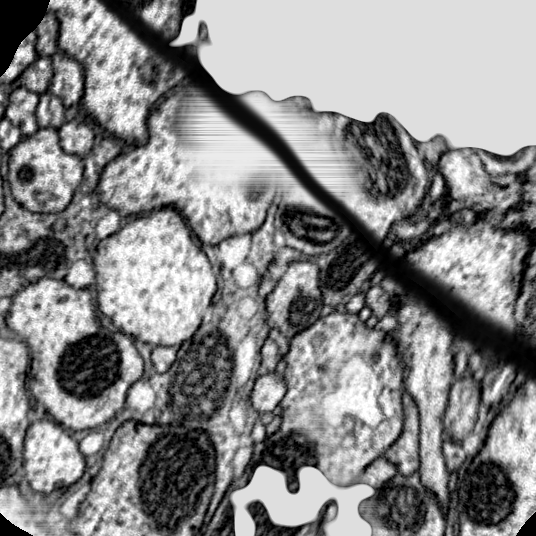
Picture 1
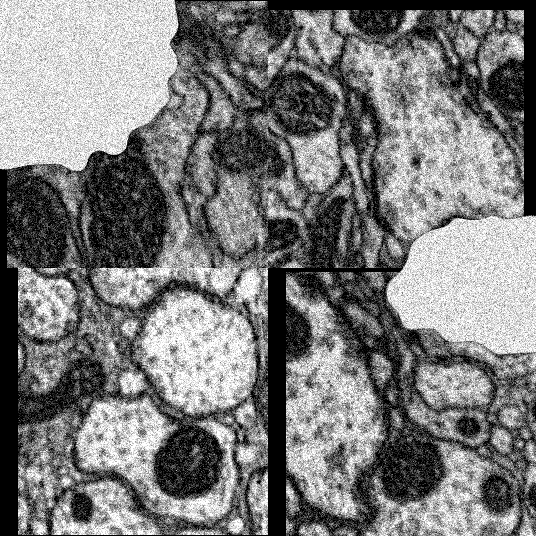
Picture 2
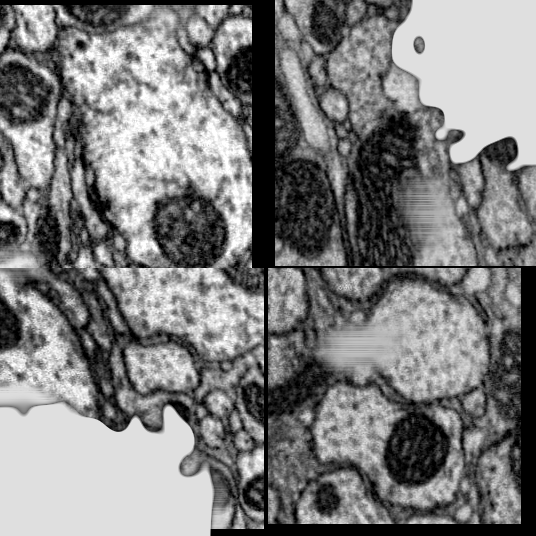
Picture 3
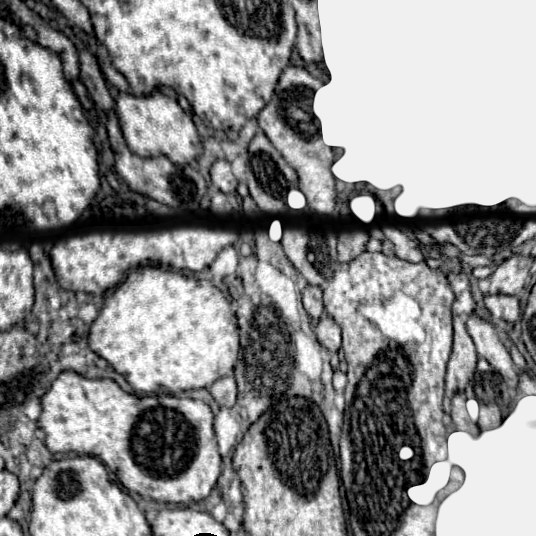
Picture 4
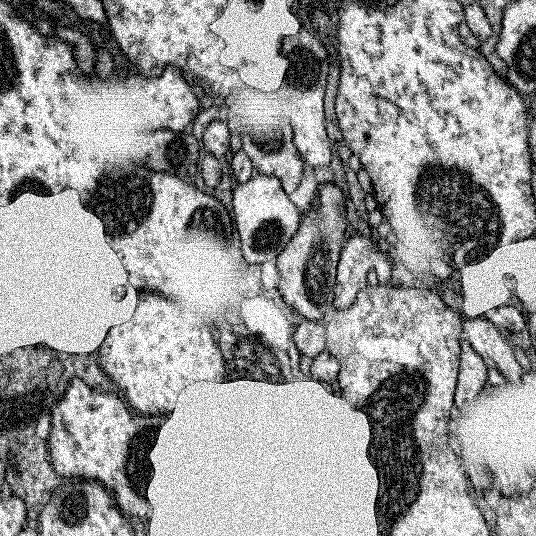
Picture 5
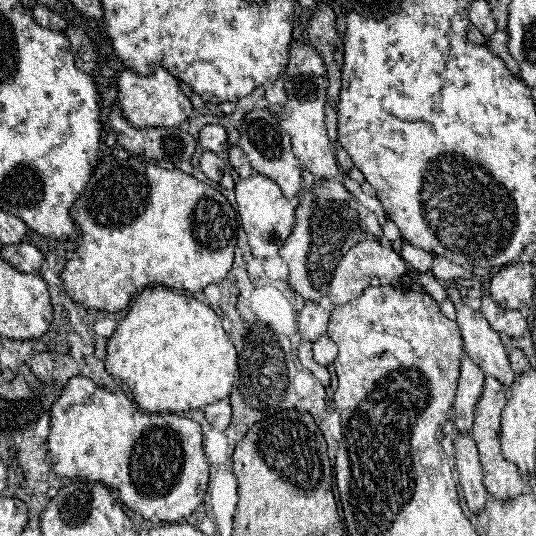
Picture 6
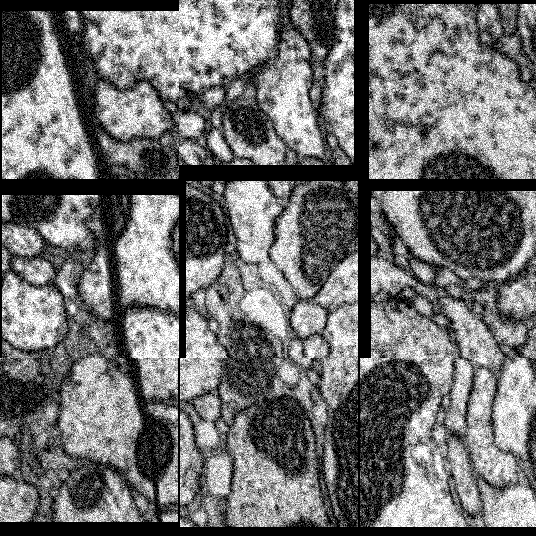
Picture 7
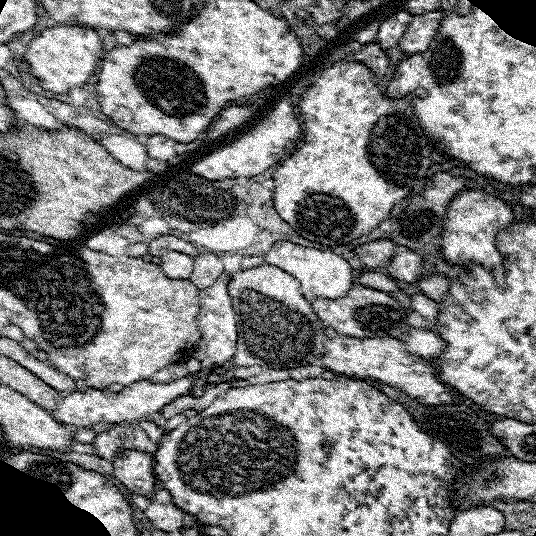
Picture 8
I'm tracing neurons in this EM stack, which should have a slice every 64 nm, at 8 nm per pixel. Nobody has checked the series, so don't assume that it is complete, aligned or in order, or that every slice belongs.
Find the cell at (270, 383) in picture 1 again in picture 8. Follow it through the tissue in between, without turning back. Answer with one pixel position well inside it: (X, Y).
(173, 265)

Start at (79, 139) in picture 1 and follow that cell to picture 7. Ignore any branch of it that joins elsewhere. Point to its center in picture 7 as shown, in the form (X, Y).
(38, 272)

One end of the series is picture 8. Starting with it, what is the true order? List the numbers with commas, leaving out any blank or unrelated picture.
8, 7, 6, 5, 4, 3, 2, 1

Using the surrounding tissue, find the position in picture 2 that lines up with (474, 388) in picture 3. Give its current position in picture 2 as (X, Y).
(243, 400)

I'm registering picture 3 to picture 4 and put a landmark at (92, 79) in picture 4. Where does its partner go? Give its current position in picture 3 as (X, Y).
(99, 326)

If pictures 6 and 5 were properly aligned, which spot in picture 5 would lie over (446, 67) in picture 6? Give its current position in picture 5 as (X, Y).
(440, 64)

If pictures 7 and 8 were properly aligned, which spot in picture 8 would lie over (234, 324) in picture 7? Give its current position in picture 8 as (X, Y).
(229, 200)

